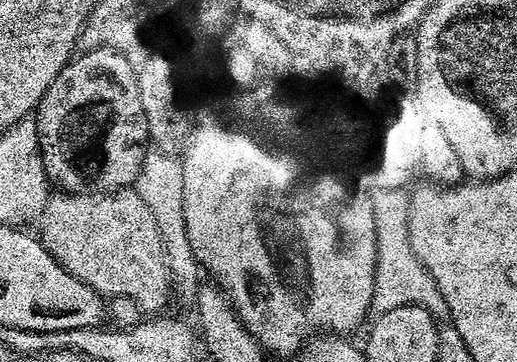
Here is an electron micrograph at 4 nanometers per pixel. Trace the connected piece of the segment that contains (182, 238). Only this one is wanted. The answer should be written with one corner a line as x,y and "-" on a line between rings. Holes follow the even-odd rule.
172,150
149,151
144,170
138,181
138,191
146,206
162,230
164,244
168,247
168,263
172,265
175,283
184,288
196,290
202,283
202,265
196,260
194,246
190,242
190,230
186,226
186,174
184,162
-
160,151
160,152
156,152

